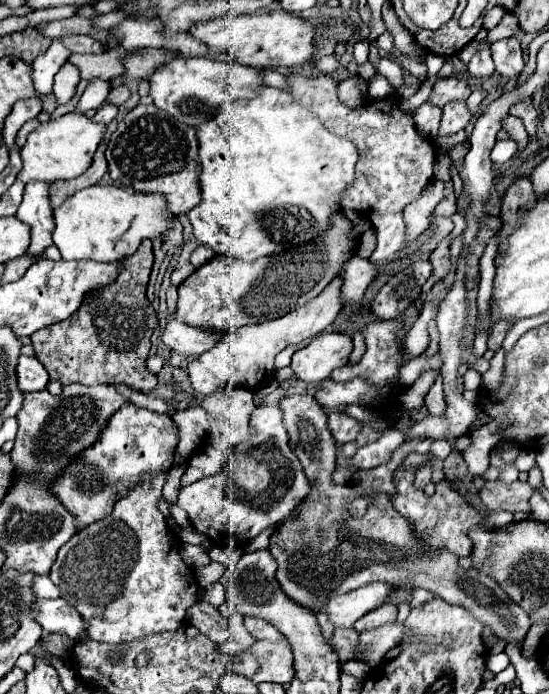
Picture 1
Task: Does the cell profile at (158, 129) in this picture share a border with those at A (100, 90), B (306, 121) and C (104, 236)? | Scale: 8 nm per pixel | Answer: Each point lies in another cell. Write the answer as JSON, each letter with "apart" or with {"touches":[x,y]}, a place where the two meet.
{"A":"apart","B":{"touches":[199,170]},"C":{"touches":[149,193]}}

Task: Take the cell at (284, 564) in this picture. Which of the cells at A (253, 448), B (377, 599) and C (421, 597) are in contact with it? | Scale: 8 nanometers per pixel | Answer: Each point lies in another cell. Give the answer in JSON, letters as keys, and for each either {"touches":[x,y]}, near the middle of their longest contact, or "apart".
{"A":{"touches":[295,454]},"B":{"touches":[353,589]},"C":{"touches":[426,589]}}

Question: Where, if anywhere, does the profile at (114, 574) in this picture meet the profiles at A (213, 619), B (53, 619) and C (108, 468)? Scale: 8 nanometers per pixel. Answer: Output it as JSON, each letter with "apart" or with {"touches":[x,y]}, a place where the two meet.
{"A":{"touches":[187,609]},"B":{"touches":[77,612]},"C":{"touches":[121,497]}}

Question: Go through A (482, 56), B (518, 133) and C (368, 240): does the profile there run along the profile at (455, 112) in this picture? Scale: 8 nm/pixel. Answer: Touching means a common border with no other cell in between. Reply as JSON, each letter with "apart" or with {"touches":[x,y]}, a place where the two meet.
{"A":"apart","B":"apart","C":"apart"}

